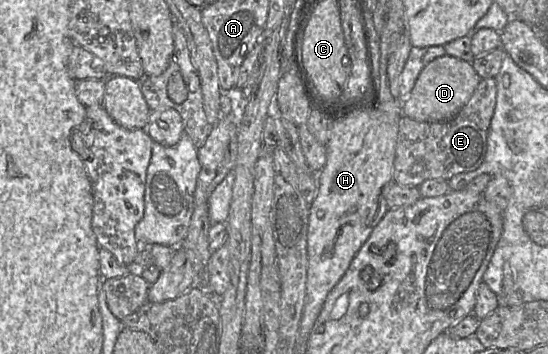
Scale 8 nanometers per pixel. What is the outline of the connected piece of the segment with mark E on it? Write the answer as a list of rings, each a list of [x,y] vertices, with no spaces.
[[[482,79],[468,103],[451,120],[420,122],[402,116],[394,159],[395,184],[419,187],[428,179],[448,181],[457,174],[476,170],[486,155],[488,129],[496,98],[496,79]]]

